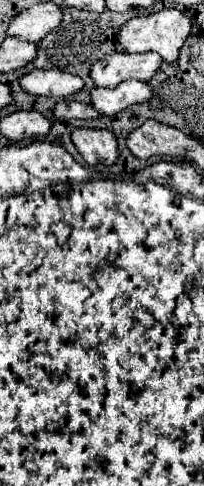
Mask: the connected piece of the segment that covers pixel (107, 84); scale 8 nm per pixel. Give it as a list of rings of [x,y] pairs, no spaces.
[[[154,52],[144,54],[110,54],[92,66],[92,80],[100,88],[116,88],[128,78],[148,82],[160,68],[162,58]]]

